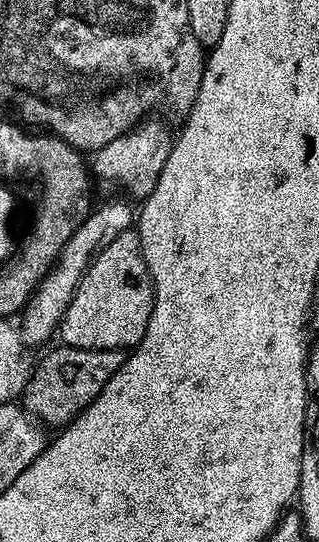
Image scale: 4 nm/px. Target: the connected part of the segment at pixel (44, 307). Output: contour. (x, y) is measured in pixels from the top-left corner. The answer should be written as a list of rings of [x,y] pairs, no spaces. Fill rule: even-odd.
[[[112,199],[109,203],[104,203],[95,208],[84,219],[83,225],[66,241],[66,249],[61,253],[60,260],[52,267],[43,281],[36,286],[36,292],[32,294],[32,299],[22,312],[24,327],[22,334],[25,343],[35,345],[35,343],[44,343],[51,335],[57,334],[60,322],[64,319],[64,310],[70,305],[74,297],[77,285],[80,279],[86,273],[86,269],[95,259],[96,253],[103,249],[107,243],[114,241],[118,233],[131,231],[134,227],[134,207],[128,203],[123,203],[120,199]]]

